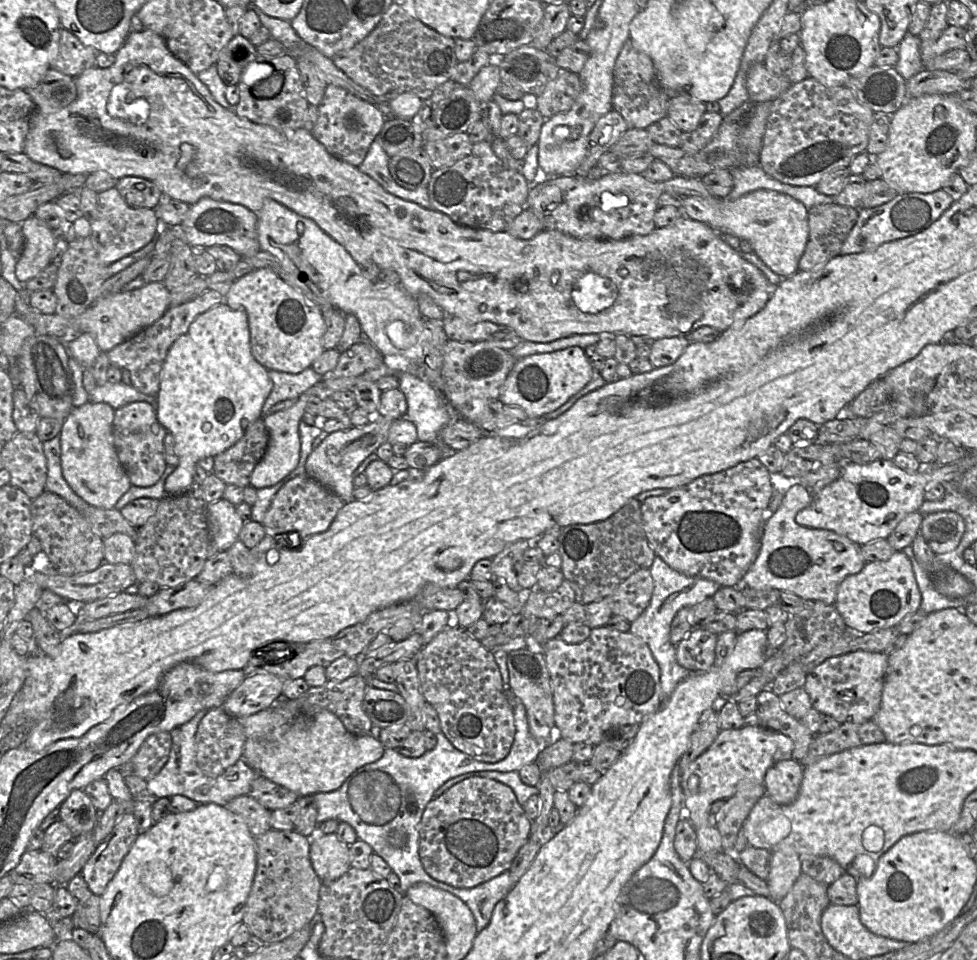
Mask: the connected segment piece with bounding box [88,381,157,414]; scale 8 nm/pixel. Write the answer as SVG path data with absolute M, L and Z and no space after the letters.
M121 381L118 383L106 382L101 386L96 386L88 393L90 402L105 402L113 409L118 409L132 402L147 402L149 403L155 414L157 413L157 396L143 394L136 390L130 384L124 384Z

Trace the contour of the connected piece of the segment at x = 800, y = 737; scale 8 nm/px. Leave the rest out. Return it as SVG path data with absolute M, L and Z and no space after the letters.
M770 688L764 689L756 697L756 715L760 721L759 726L781 732L791 738L794 743L791 759L802 761L815 735L800 720L783 709L779 696Z

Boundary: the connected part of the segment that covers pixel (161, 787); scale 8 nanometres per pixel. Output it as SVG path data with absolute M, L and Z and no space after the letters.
M201 710L188 722L174 728L170 734L172 747L167 763L162 770L147 781L147 787L156 798L171 798L175 795L186 796L198 804L215 803L227 805L232 799L238 797L236 793L249 792L250 784L258 774L243 759L239 759L218 777L206 776L197 763L195 736L200 720L208 710Z

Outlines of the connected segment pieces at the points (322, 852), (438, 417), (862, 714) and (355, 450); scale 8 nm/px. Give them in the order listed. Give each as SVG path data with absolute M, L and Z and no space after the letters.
M336 833L315 834L310 838L310 860L322 882L337 880L351 867L350 845Z
M397 373L397 379L398 389L404 394L408 405L402 418L415 425L417 441L438 443L442 428L460 416L444 395L428 382L410 373Z
M857 650L826 659L807 674L803 686L810 696L812 707L841 724L872 720L880 708L888 656L884 652Z
M374 416L366 425L328 434L309 454L305 463L306 476L319 482L345 503L357 501L353 499L354 471L381 444L387 442L392 421Z

